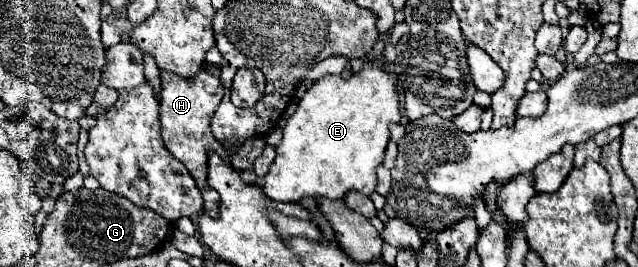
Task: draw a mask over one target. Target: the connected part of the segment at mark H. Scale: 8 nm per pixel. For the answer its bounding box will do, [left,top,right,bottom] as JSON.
[160,66,230,216]

